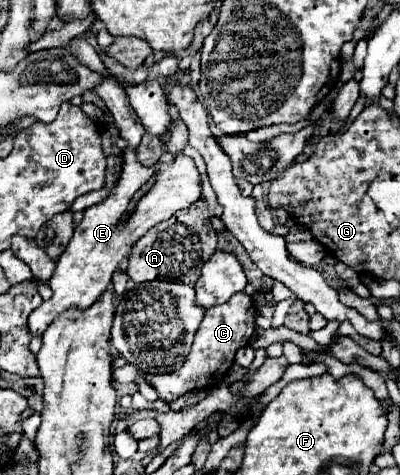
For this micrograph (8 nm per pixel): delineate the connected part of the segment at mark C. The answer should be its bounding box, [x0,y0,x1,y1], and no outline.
[144,293,256,403]

